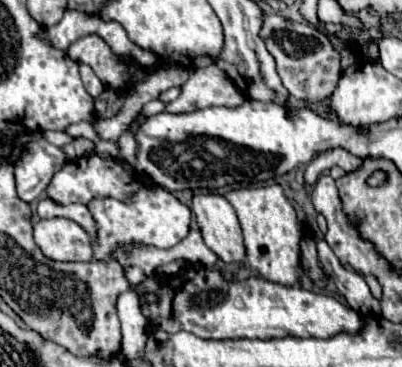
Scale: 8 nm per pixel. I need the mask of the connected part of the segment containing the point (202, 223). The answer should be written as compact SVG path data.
M194 194L192 212L202 230L206 246L224 262L242 262L246 258L240 222L232 204L220 194Z

